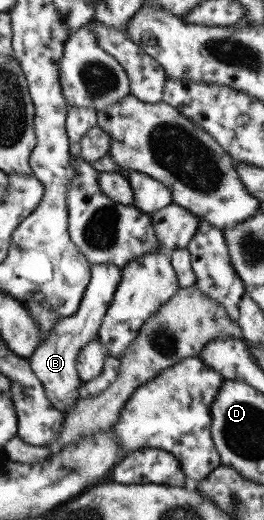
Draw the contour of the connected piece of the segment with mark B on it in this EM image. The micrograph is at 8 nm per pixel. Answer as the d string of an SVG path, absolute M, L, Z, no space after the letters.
M91 265L91 278L78 311L72 317L60 316L56 325L52 327L48 339L44 339L28 359L33 373L38 376L44 386L48 400L52 402L54 408L64 414L75 406L79 399L78 389L83 385L76 372L78 351L92 338L97 337L102 318L110 308L120 280L121 269L116 265Z

